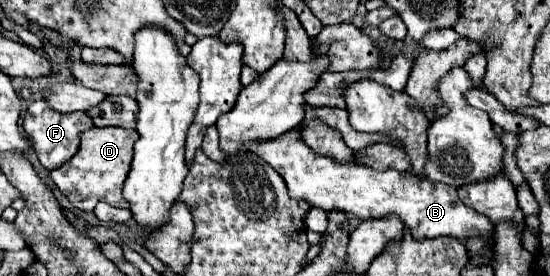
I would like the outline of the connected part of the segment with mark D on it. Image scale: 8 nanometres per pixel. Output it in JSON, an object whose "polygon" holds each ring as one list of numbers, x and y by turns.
{"polygon":[[92,127,88,131,82,131,82,143,78,147,78,153,68,163,52,171,56,187,70,199,70,203,78,211,94,211,96,203,100,201,106,201,116,207,128,207,128,203,122,197,122,185,130,171,132,147,136,139,136,129]]}

